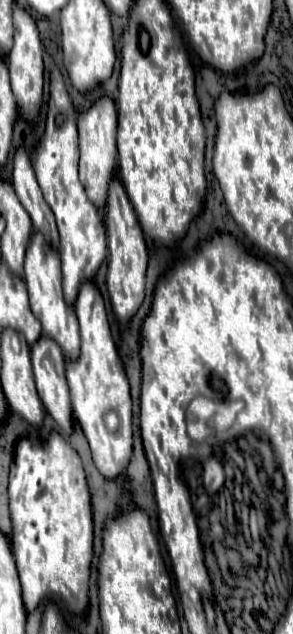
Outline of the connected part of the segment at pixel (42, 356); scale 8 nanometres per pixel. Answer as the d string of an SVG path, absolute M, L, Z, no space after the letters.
M42 336L32 346L32 368L40 400L48 414L56 420L56 424L68 432L72 430L74 420L70 410L70 394L64 376L64 364L64 354L52 338Z

